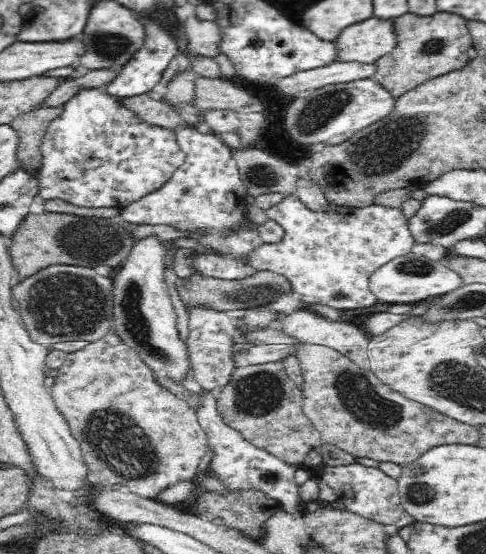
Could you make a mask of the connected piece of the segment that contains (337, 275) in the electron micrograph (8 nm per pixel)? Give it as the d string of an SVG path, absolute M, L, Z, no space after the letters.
M295 194L286 195L281 202L265 210L268 218L284 228L284 238L275 244L263 244L248 254L247 264L256 272L272 270L283 274L293 284L293 292L309 304L326 304L337 310L355 310L377 304L378 298L368 285L369 277L380 266L394 258L411 254L414 239L409 230L408 218L397 207L371 205L363 208L331 204L328 210L306 207Z

